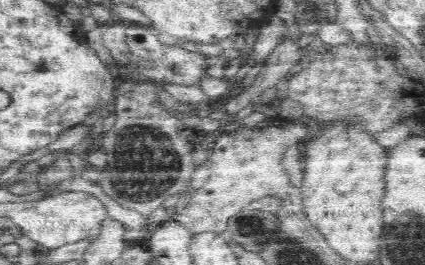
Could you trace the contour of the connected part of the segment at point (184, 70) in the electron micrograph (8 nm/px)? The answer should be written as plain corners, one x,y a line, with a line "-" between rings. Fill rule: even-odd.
127,22
127,45
129,45
130,50
130,58
126,62
128,68
144,74
159,86
165,86
165,84
198,85
206,74
209,58
177,47
172,43
162,42
157,39
156,32
152,32
152,30
152,26

